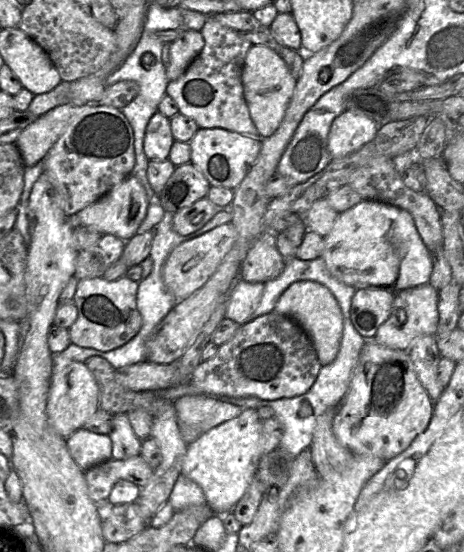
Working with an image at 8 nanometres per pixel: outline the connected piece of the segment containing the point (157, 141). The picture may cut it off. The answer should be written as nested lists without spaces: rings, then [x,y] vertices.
[[[156,111],[146,126],[144,151],[149,160],[168,159],[173,138],[170,118]]]

